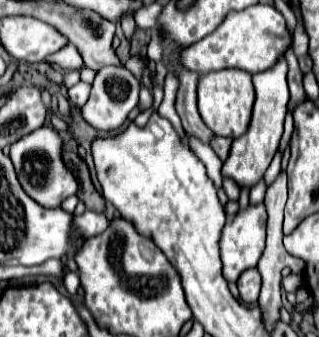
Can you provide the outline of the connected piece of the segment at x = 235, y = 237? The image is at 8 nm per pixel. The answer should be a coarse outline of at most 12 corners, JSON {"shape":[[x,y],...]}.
{"shape":[[250,205],[222,231],[224,279],[256,267],[266,209]]}

